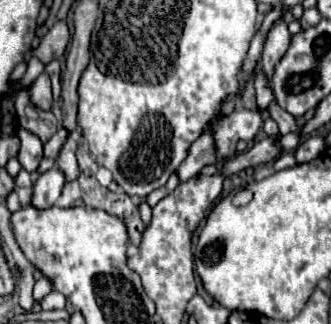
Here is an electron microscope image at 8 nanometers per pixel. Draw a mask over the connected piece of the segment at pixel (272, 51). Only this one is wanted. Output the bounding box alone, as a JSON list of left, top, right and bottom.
[261,20,291,80]

